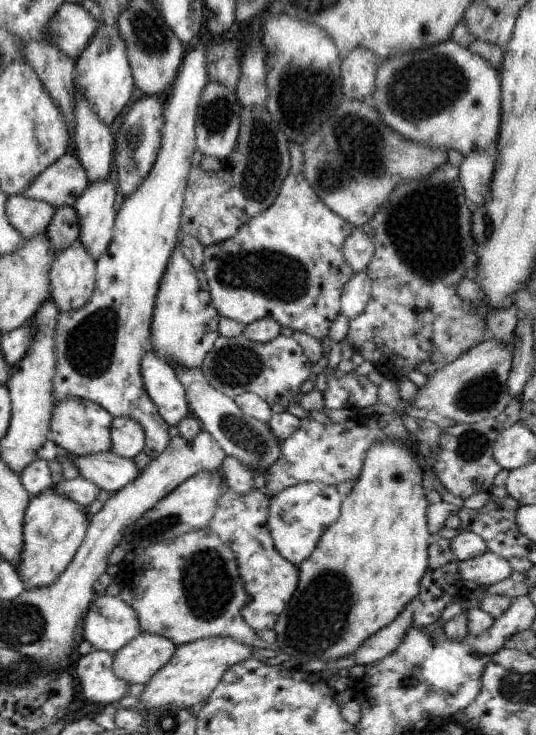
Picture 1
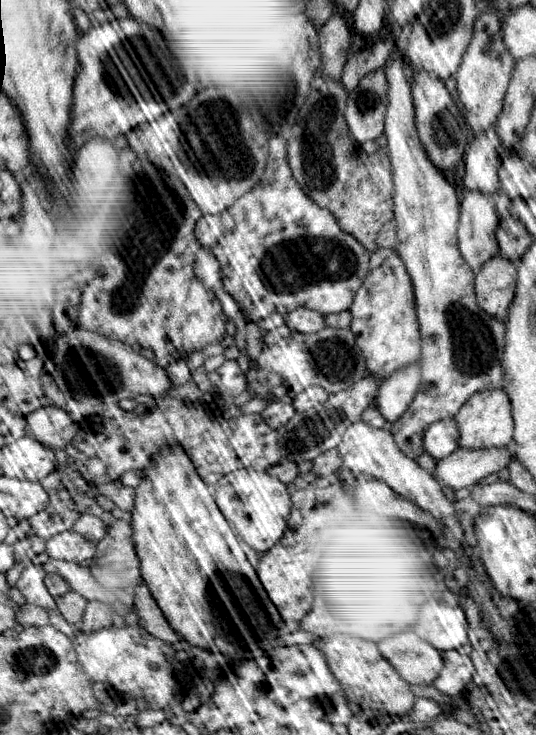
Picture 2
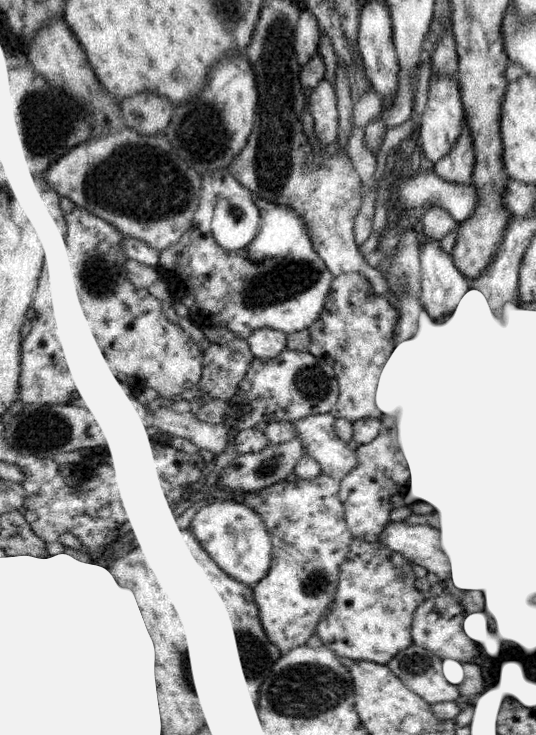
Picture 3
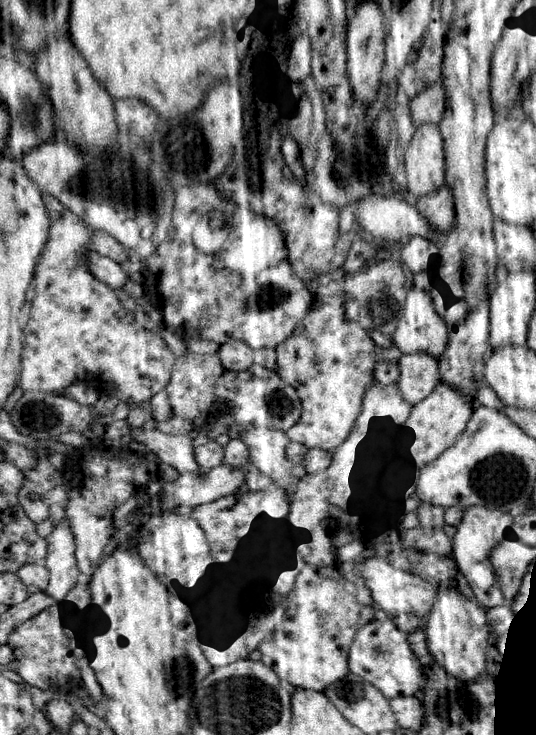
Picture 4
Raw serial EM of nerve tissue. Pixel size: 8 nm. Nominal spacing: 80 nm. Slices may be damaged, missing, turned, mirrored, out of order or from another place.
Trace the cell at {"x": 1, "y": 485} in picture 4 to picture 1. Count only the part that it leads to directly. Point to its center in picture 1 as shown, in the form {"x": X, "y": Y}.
{"x": 517, "y": 446}

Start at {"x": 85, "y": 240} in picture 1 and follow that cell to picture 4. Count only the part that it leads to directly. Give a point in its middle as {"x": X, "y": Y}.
{"x": 421, "y": 330}

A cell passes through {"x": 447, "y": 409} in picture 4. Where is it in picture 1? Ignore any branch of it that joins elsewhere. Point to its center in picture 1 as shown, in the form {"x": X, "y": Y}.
{"x": 81, "y": 428}

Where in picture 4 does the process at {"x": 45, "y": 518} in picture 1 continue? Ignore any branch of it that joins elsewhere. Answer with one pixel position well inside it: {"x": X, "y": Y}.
{"x": 457, "y": 632}

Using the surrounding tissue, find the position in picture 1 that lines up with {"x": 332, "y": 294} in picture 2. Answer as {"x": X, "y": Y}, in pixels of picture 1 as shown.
{"x": 237, "y": 304}

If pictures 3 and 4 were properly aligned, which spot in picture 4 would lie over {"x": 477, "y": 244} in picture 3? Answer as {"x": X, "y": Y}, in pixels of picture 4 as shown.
{"x": 454, "y": 274}

